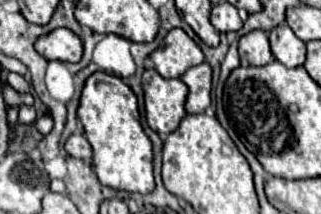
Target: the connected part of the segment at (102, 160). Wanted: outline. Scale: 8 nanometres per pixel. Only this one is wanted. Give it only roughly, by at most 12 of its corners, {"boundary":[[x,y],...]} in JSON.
{"boundary":[[103,71],[79,121],[105,187],[151,193],[153,145],[137,97]]}

